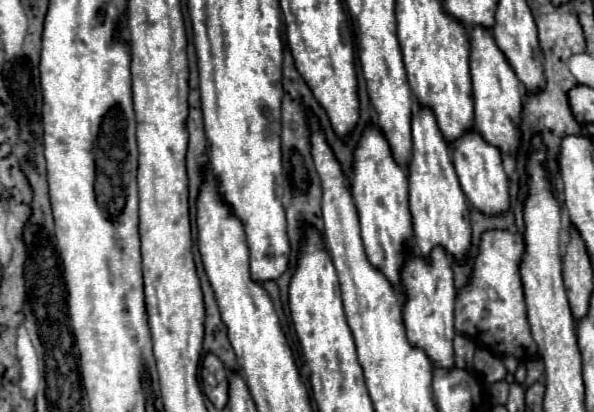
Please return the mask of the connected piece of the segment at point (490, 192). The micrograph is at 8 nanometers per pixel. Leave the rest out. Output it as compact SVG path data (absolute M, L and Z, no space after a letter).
M471 130L467 132L463 138L459 138L453 148L453 164L461 182L461 188L465 192L465 196L469 198L471 206L475 210L479 210L481 214L487 216L495 216L495 214L503 214L509 208L509 182L501 164L501 152L493 146L489 146L479 132Z

